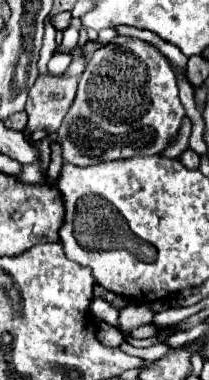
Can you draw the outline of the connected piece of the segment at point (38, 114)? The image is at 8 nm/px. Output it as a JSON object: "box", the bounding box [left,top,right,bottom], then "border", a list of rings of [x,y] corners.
{"box":[25,76,77,140],"border":[[[39,76],[29,90],[25,112],[29,114],[27,134],[31,140],[43,140],[59,130],[67,110],[77,94],[77,78],[71,76]]]}

